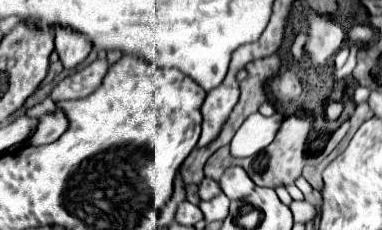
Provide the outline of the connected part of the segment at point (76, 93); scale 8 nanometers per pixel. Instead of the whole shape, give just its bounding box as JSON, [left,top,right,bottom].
[51,59,107,101]

